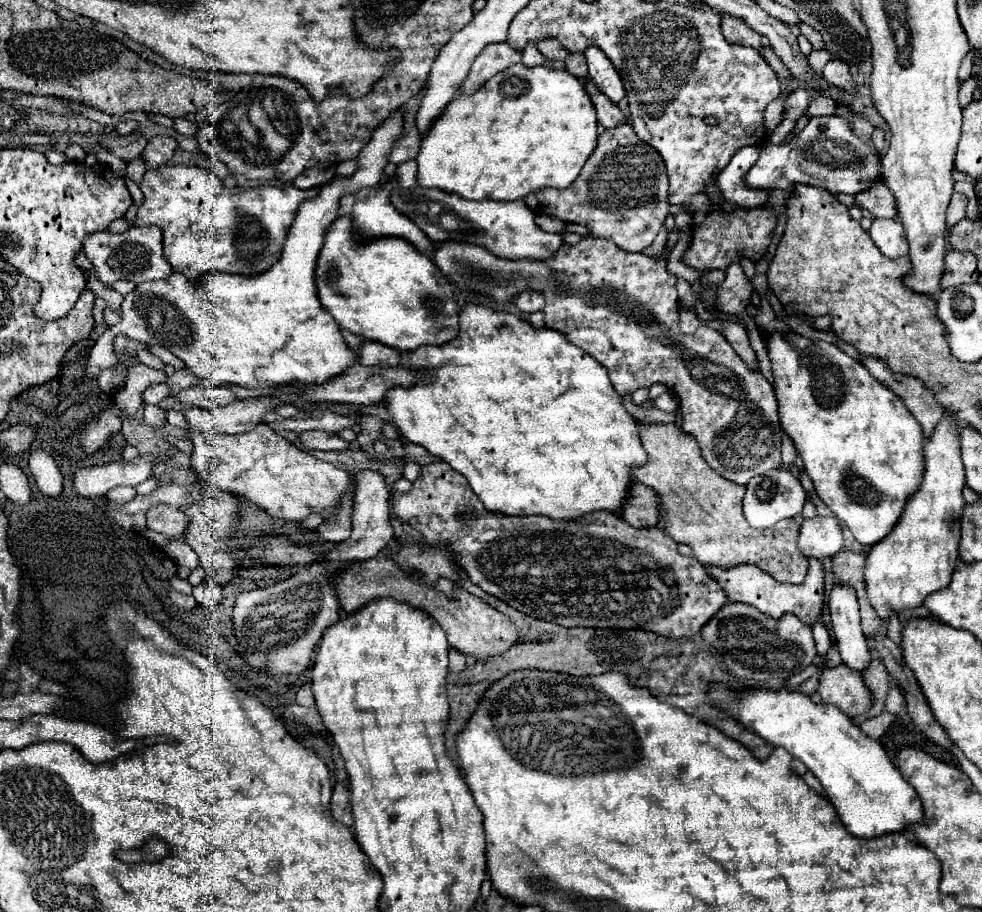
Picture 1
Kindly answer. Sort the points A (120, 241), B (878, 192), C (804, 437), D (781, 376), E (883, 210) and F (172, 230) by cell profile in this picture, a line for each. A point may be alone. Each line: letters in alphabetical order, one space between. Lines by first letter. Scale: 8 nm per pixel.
A
B E
C D
F

